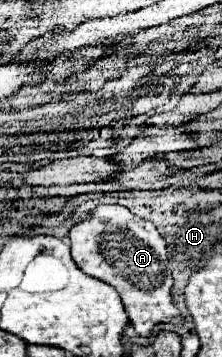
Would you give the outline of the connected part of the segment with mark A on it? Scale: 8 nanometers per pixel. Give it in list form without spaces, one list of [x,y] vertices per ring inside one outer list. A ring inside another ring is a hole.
[[[99,204],[85,220],[71,226],[69,240],[75,264],[85,274],[117,288],[131,326],[139,336],[149,336],[159,322],[183,322],[183,316],[171,300],[173,278],[167,262],[167,244],[149,220],[135,216],[119,204]]]

